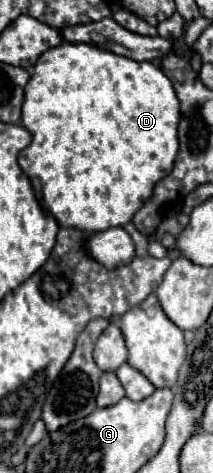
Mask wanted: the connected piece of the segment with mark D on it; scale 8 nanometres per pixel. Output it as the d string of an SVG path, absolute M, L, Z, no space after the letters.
M60 43L58 47L52 47L44 51L38 57L38 63L34 67L34 75L30 77L28 85L24 87L24 103L22 103L22 125L32 133L32 143L20 151L18 165L22 171L30 177L36 199L44 203L44 207L54 215L58 225L62 227L76 227L88 233L100 233L110 227L122 227L126 225L132 215L144 205L144 201L152 195L152 189L156 181L164 179L174 165L176 153L178 153L178 121L180 121L180 101L176 97L176 91L172 87L172 81L162 73L162 69L150 61L132 61L128 57L120 57L112 51L90 47L84 43Z

